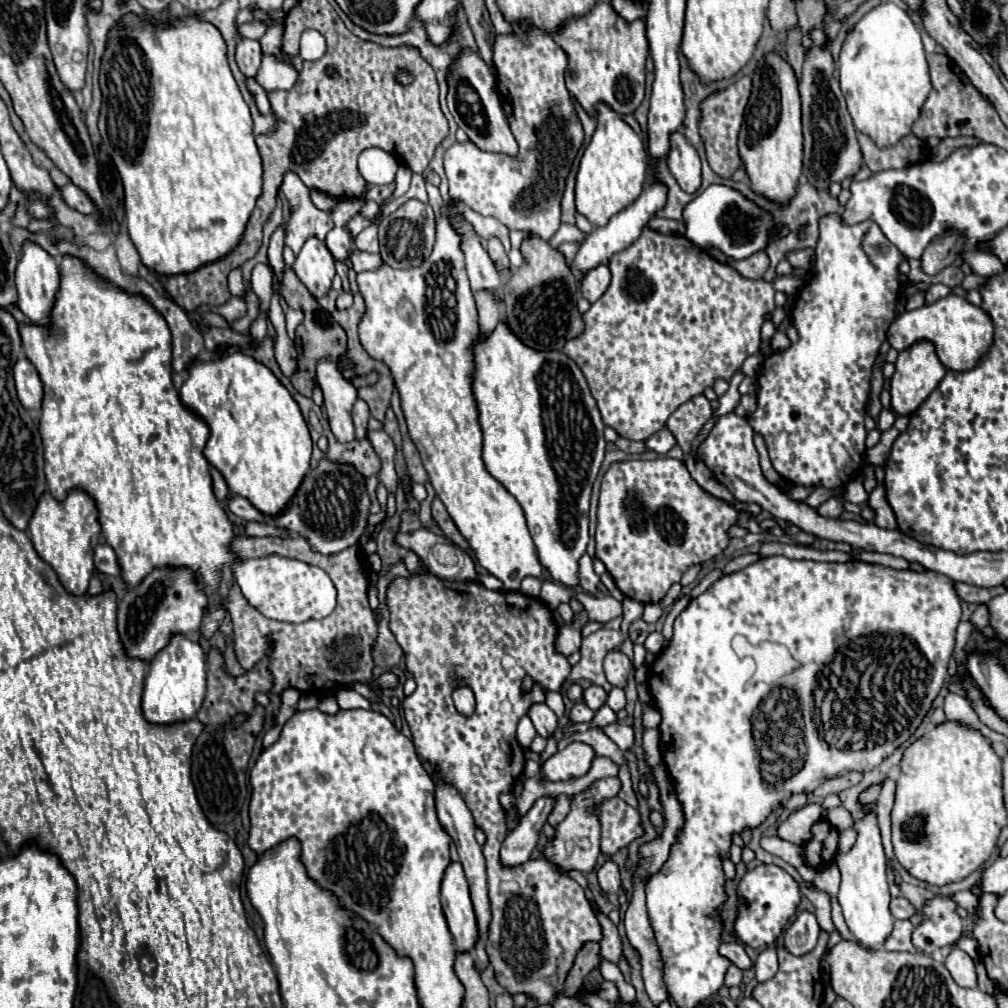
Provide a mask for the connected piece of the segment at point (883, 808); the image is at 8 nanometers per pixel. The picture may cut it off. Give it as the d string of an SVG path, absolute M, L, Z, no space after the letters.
M887 780L880 792L877 802L877 819L881 833L882 844L888 860L894 859L891 834L891 811L894 806L896 783Z

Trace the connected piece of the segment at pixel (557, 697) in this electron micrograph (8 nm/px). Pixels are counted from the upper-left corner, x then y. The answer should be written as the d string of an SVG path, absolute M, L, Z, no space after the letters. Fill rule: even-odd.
M546 693L546 703L548 703L548 707L550 707L558 717L564 715L566 707L564 707L564 701L562 701L562 695L560 695L560 693Z

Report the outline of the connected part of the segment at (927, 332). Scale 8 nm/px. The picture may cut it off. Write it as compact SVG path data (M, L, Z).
M948 295L934 305L924 305L920 309L902 313L894 319L888 329L890 345L896 351L910 347L914 341L928 339L936 345L936 355L942 365L950 371L970 371L992 347L994 341L994 323L992 317L982 309L972 305L960 295Z

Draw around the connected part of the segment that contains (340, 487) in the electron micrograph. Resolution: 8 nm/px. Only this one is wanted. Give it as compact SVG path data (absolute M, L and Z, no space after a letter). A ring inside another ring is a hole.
M320 459L318 465L304 475L298 491L294 493L294 497L290 499L288 507L282 513L274 517L264 515L244 497L232 497L228 507L234 515L246 521L274 523L286 533L306 539L310 543L310 549L316 553L336 555L348 547L358 545L362 535L366 535L370 505L372 503L366 489L366 479L354 469L354 465ZM328 505L330 505L330 523L328 523Z

